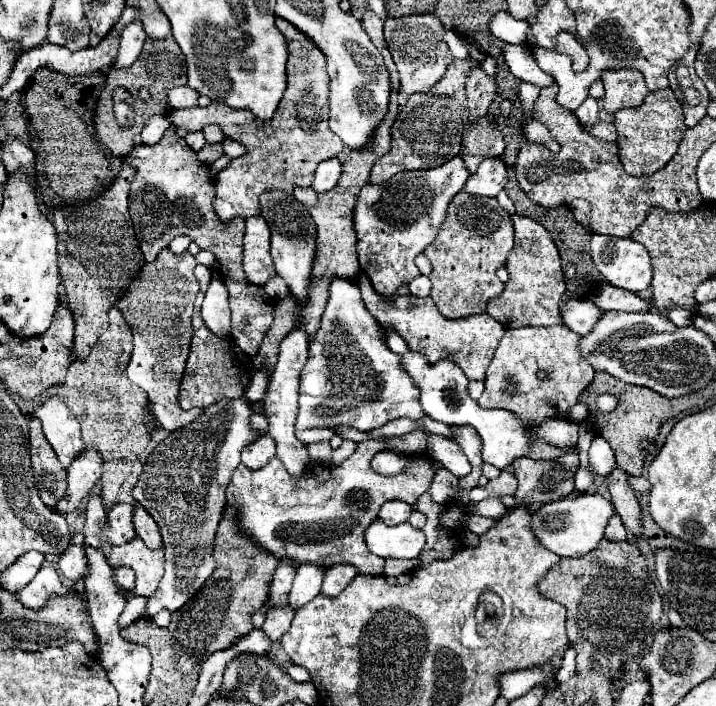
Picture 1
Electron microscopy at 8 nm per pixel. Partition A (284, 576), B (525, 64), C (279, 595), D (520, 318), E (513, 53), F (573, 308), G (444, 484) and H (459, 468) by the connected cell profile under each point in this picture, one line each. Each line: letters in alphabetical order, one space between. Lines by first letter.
A C
B E
D
F
G
H

